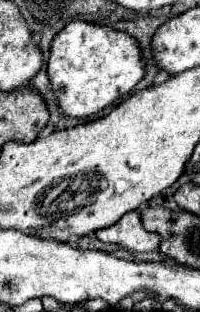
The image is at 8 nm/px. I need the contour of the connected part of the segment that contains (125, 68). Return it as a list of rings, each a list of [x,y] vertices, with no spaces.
[[[73,20],[53,38],[49,78],[65,116],[87,118],[101,112],[119,96],[131,92],[143,76],[145,60],[141,46],[127,32],[85,20]]]

